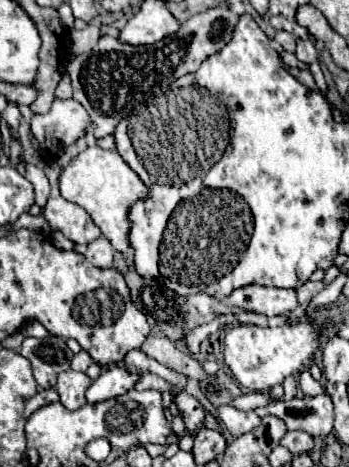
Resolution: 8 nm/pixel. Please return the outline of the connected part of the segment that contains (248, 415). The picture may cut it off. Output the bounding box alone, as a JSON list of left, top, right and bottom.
[217,405,261,437]

